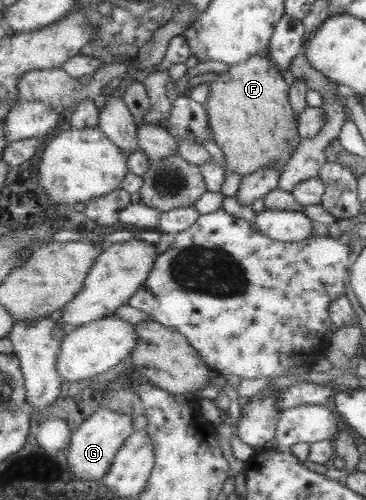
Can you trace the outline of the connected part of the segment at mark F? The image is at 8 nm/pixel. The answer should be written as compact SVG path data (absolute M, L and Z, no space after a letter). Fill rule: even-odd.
M271 53L256 55L244 64L229 66L229 70L220 72L219 79L211 83L212 96L206 104L215 142L225 153L228 166L244 177L271 166L280 166L282 173L304 139L296 122L291 85L278 70L277 63L272 62L271 56Z

